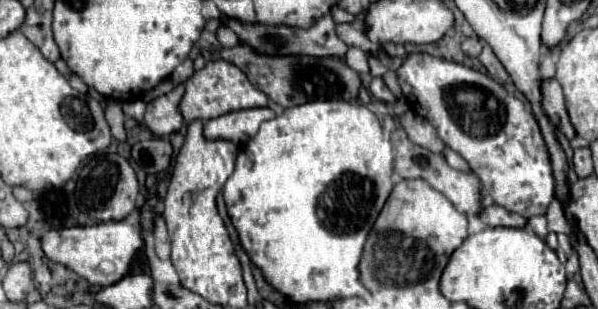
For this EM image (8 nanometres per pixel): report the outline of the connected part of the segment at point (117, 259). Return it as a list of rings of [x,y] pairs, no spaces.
[[[109,221],[93,227],[71,227],[61,231],[53,229],[45,231],[41,241],[43,241],[43,251],[49,259],[65,265],[67,269],[75,271],[77,275],[85,277],[91,285],[97,287],[115,285],[125,275],[129,275],[135,259],[141,257],[139,253],[145,245],[141,237],[141,227],[131,225],[127,221]]]

